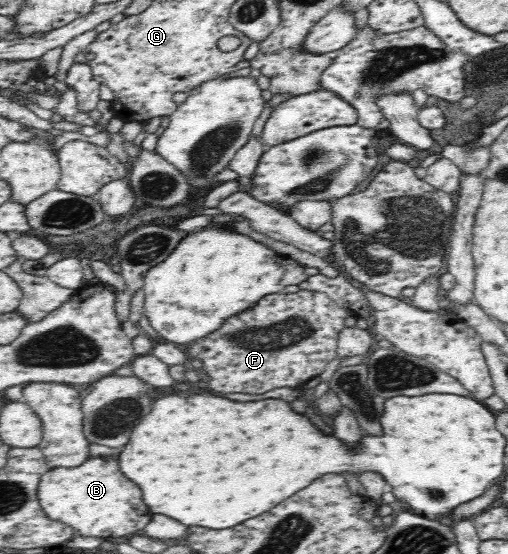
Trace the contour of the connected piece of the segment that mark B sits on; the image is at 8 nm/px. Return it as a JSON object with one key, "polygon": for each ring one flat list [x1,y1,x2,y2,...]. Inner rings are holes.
{"polygon":[[89,457,83,465,50,468,41,479,38,497,49,518,62,521,84,537,125,537,145,529,151,521,149,507,141,499,141,489,129,481,115,457]]}

